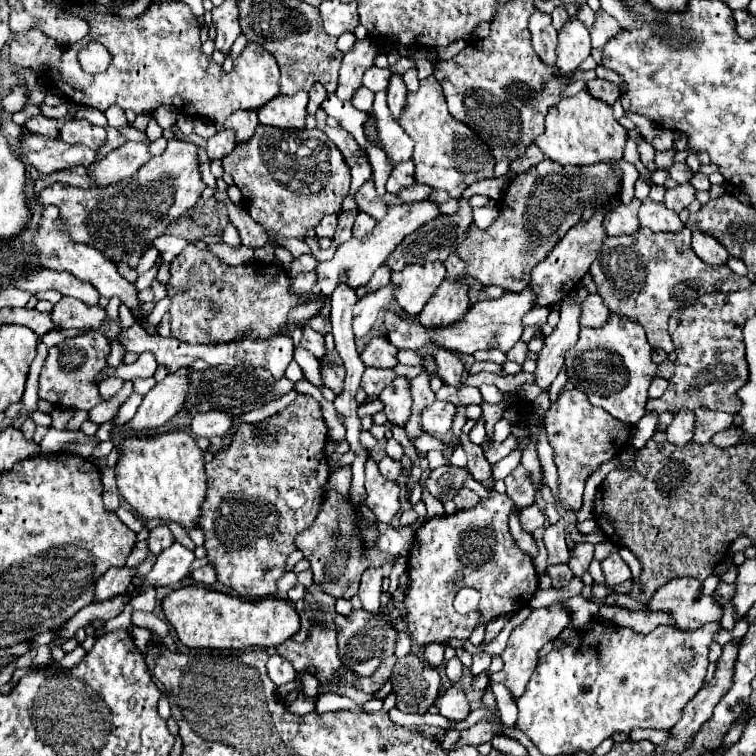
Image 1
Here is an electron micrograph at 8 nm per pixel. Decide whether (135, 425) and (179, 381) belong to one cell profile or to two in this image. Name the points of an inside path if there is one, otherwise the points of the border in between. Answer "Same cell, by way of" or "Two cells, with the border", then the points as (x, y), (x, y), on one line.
Same cell, by way of (157, 406)

